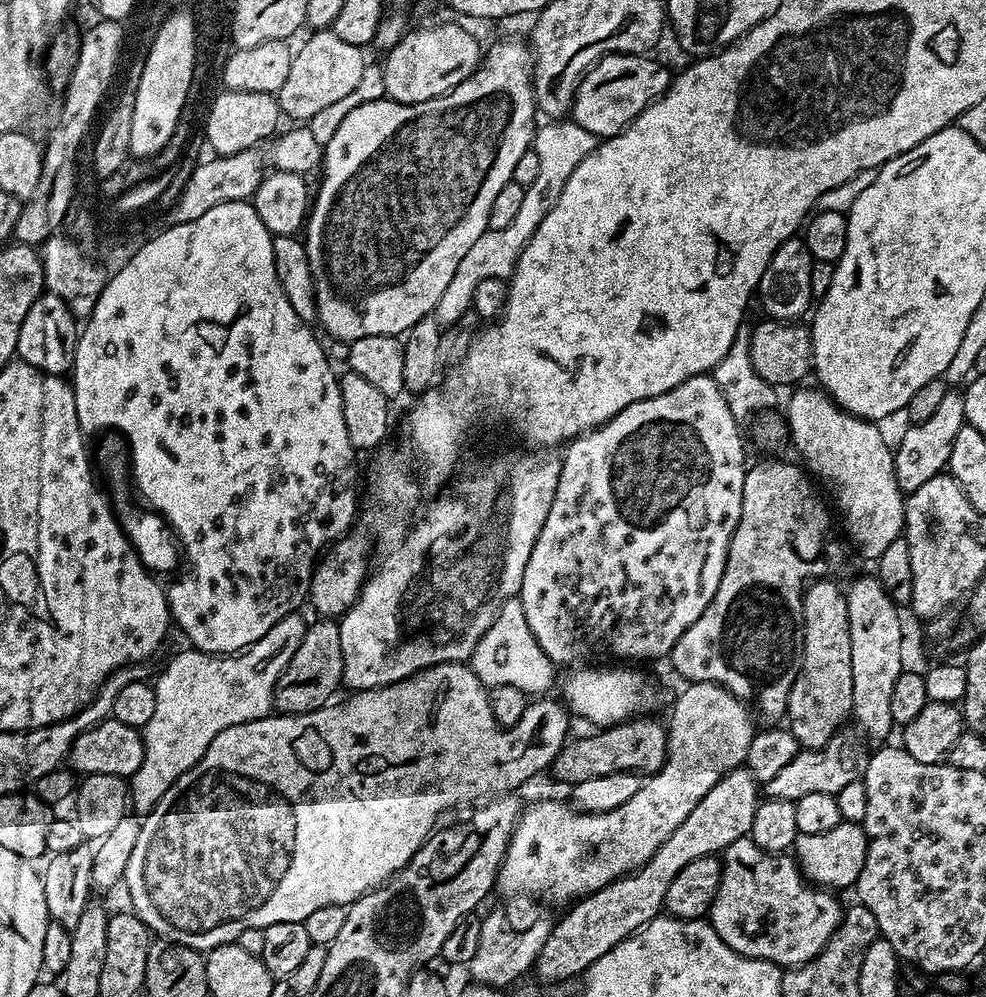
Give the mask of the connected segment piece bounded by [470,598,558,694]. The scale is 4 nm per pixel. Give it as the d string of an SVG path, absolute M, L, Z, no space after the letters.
M517 598L507 600L490 630L482 634L478 646L472 651L470 667L474 674L489 689L498 686L516 686L527 694L544 692L556 680L557 665L538 646L538 638L530 631L526 622L526 614L522 610L522 602Z

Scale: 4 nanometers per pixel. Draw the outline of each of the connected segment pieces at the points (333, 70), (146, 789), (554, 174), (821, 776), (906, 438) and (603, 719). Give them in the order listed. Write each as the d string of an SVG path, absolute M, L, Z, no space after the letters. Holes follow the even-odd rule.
M316 30L311 35L301 48L295 49L290 75L278 93L280 111L292 122L308 122L318 110L345 98L358 85L366 65L366 58L360 53L363 51L350 42L342 42L331 30Z
M299 615L283 616L258 642L242 652L213 654L187 650L165 666L164 673L154 680L158 698L154 714L142 729L142 766L130 777L130 804L137 813L151 812L162 794L206 754L210 742L222 730L260 720L273 711L278 678L304 637L306 620Z
M570 118L544 122L537 127L534 133L534 150L538 154L540 163L538 178L534 178L531 186L524 189L522 207L519 208L518 215L514 217L514 222L510 222L508 230L484 232L482 238L478 238L476 247L466 250L466 258L458 262L458 270L454 270L454 278L450 278L450 286L446 286L446 294L438 298L434 315L441 325L456 324L464 315L469 315L474 286L478 286L478 282L483 282L485 278L508 280L511 277L526 242L530 242L534 234L536 225L542 222L542 218L546 218L546 214L550 214L554 202L558 202L562 194L562 186L566 186L566 178L574 174L574 166L578 166L582 158L589 156L597 143L598 137L582 130L582 126L578 126ZM531 212L532 221L528 223L526 218Z
M841 730L826 742L821 748L805 748L797 752L786 766L782 766L779 774L774 774L770 782L762 785L762 792L769 800L796 801L805 794L830 794L835 796L838 790L842 790L849 782L861 779L868 765L870 755L869 745L865 737L859 731Z
M949 390L946 398L938 405L938 410L926 422L912 424L894 444L894 470L898 478L900 491L907 494L918 490L930 478L941 475L947 469L950 450L954 446L954 438L958 430L966 426L964 419L964 397L959 391Z
M576 666L564 680L564 700L567 711L573 717L581 716L596 726L611 726L622 724L633 718L639 717L640 712L648 712L656 704L656 688L639 672L636 666L616 666L620 668L588 668L592 666Z

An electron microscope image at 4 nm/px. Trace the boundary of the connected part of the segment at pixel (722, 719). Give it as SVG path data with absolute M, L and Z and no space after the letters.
M698 682L684 686L672 708L672 717L666 720L668 760L659 771L651 773L641 783L638 794L634 794L630 802L622 802L618 810L608 810L602 814L578 812L560 800L544 800L529 808L527 805L521 811L516 829L512 831L512 840L500 863L495 887L499 891L501 888L508 896L529 892L532 896L567 905L581 896L602 890L602 886L620 880L630 872L637 872L646 862L650 862L650 858L654 858L658 848L670 838L670 834L674 834L674 830L678 830L678 826L682 826L690 810L694 810L694 806L698 806L706 794L710 794L712 787L727 772L733 772L747 761L754 735L753 717L750 712L748 717L747 711L749 709L744 701L717 684Z

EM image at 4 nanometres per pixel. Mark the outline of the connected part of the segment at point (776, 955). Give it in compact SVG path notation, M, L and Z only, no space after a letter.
M751 835L743 836L734 842L730 842L730 846L722 853L720 885L718 886L718 894L712 903L710 927L716 931L716 936L718 938L722 938L722 942L726 942L726 946L730 946L730 950L732 952L737 952L742 958L750 960L768 960L771 964L775 964L784 970L797 968L799 964L810 962L814 957L820 954L826 946L826 942L830 942L830 938L834 934L834 930L840 924L842 904L839 904L839 902L832 896L835 895L833 895L829 889L817 887L817 885L805 880L804 873L800 871L800 865L796 863L795 859L793 859L791 855L767 852L766 850L762 850L753 842Z

